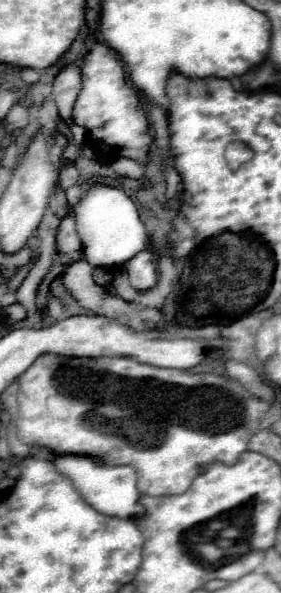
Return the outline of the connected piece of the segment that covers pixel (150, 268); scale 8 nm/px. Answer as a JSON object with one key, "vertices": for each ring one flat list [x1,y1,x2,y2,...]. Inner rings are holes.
{"vertices":[[148,241,148,247,134,255,128,263,124,263,124,271,130,277,130,283,136,291,148,291,148,287,156,285,156,261,154,261,154,245]]}

